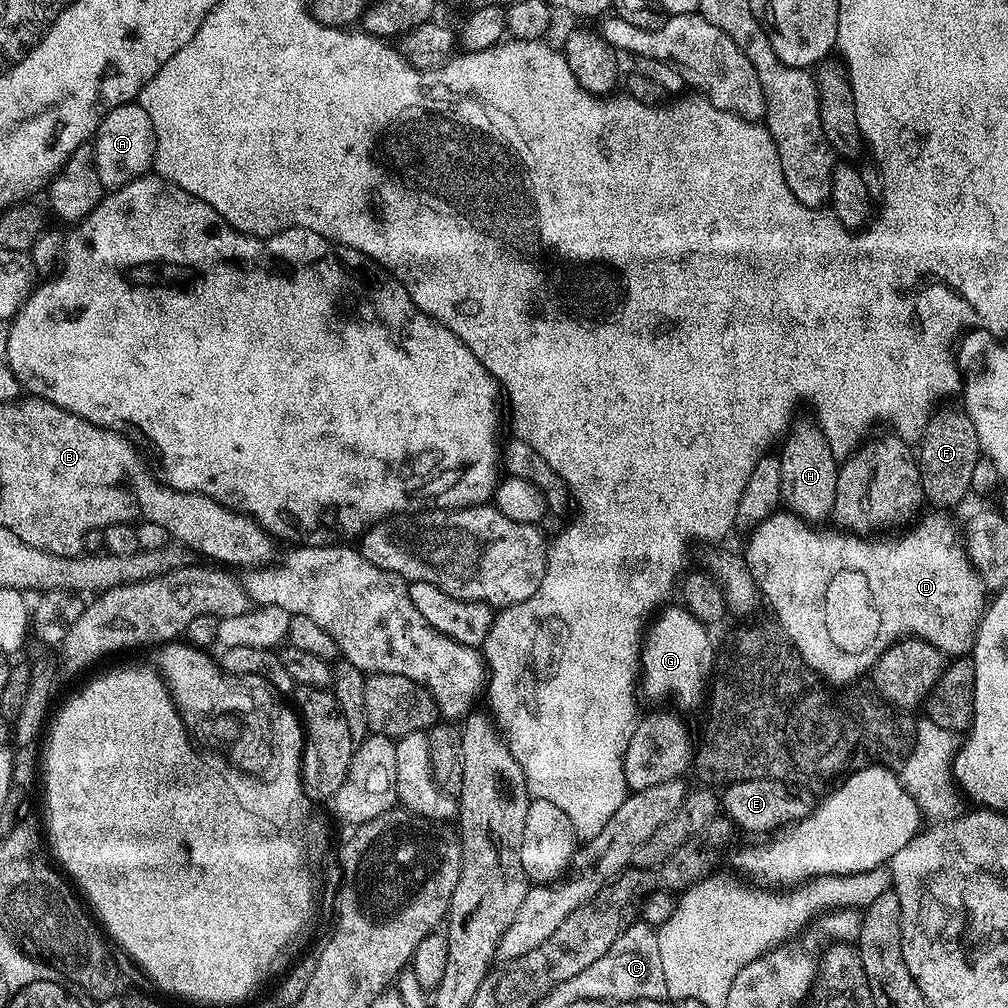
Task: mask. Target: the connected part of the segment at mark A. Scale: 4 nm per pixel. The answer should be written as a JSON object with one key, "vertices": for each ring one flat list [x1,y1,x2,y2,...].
{"vertices":[[122,102,116,108,111,108,102,118,102,122,96,125,94,137,94,162,98,170,98,178,102,178,102,186,105,190,115,190,134,182,139,176,147,176,153,171,156,158,156,135,154,126,150,122,150,114,142,110,139,102]]}

